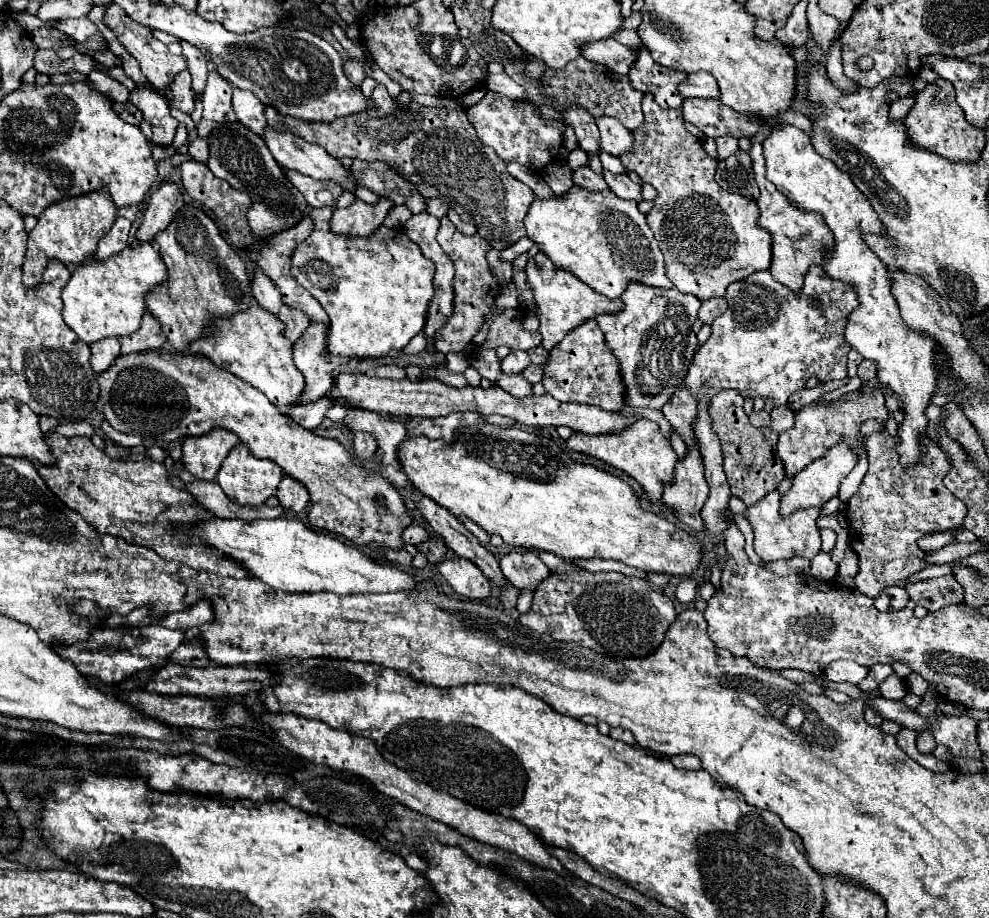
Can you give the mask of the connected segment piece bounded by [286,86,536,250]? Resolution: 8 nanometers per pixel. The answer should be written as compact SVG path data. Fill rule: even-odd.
M376 86L372 92L374 108L350 114L346 118L338 118L330 124L308 124L298 120L286 120L286 124L298 134L300 138L322 146L332 158L358 158L366 162L384 162L390 164L398 174L404 176L404 180L412 182L418 192L424 198L442 198L448 202L448 206L460 214L464 222L472 222L478 230L478 234L494 248L502 250L518 240L518 236L526 236L524 228L524 216L530 208L530 204L536 200L536 194L516 178L512 178L506 172L506 162L498 158L494 148L488 148L480 142L476 136L474 126L466 118L466 112L462 108L448 110L448 108L430 108L420 106L416 102L410 102L410 108L394 108L394 98L388 94L384 86Z

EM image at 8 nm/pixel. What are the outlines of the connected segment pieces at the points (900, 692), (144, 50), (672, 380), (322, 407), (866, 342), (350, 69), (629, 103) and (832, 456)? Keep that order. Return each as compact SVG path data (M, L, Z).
M892 674L880 684L880 692L886 700L902 700L908 690L906 690L904 680L900 680L896 674Z
M110 4L110 6L106 8L104 22L110 26L110 30L116 34L116 38L122 40L122 44L126 46L126 50L138 60L138 64L140 64L140 68L142 68L142 74L144 74L156 88L168 88L168 86L174 82L176 74L186 68L184 56L176 58L176 56L168 54L168 48L162 46L162 42L158 42L158 40L152 38L152 30L146 28L146 26L142 26L142 24L136 24L134 20L130 20L130 18L122 12L122 8L120 8L118 4Z
M632 282L622 294L624 310L618 314L598 316L606 346L618 360L622 384L626 384L626 406L662 408L674 392L684 384L686 372L680 372L680 346L696 348L692 324L700 308L700 300L682 294L676 288L660 290Z
M324 396L324 398L316 400L316 402L310 402L310 404L300 404L300 406L292 406L292 408L286 406L284 408L284 414L290 420L294 420L296 424L300 424L302 428L314 430L322 422L322 418L324 418L324 414L326 414L326 410L330 406L332 406L330 398Z
M786 124L782 130L772 130L770 136L764 142L764 158L766 158L766 178L778 188L778 192L782 192L792 204L796 204L796 208L800 208L804 212L818 212L824 218L824 222L828 224L828 228L832 230L832 234L834 234L834 250L826 254L828 258L824 260L824 272L830 278L852 286L856 296L858 296L858 302L860 302L858 308L848 316L848 324L844 328L844 338L852 344L852 348L860 356L864 356L864 360L876 362L880 384L884 384L886 388L894 390L900 398L904 398L904 414L906 414L906 418L898 426L898 436L900 436L898 452L902 456L900 458L902 466L910 466L910 464L920 460L918 436L928 426L928 418L924 416L924 410L930 404L930 398L934 394L938 372L934 368L934 340L930 340L926 334L916 332L916 330L906 326L906 322L900 316L898 302L892 296L892 278L888 276L888 268L880 262L880 258L864 242L866 234L886 234L884 224L878 220L878 216L876 216L874 208L870 206L868 198L854 186L850 176L846 176L846 172L842 172L832 160L822 158L812 148L810 138L802 130L798 130L796 126Z
M348 60L346 64L344 64L344 72L346 72L346 76L348 76L348 80L352 82L352 84L358 84L358 88L360 88L360 84L362 84L362 80L364 80L364 64L362 62L352 62L352 60Z
M580 56L578 60L572 60L570 64L566 64L560 70L548 68L540 80L544 84L544 94L548 98L552 98L552 106L558 110L564 110L564 108L576 104L576 106L582 106L584 110L588 110L590 116L594 116L594 118L612 116L630 130L636 130L642 124L640 102L642 102L644 94L630 86L628 76L610 72L608 68L602 68L602 64L594 64Z
M840 442L838 446L830 448L826 452L824 458L814 460L810 466L806 466L806 470L802 470L798 476L794 476L792 488L782 496L780 500L780 516L790 516L794 510L802 510L802 508L810 508L810 506L822 506L826 504L830 498L834 498L838 494L838 486L840 482L852 472L852 468L856 466L854 460L854 452L848 448L846 442Z

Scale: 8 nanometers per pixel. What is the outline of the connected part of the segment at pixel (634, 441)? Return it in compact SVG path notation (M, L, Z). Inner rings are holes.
M638 420L638 424L632 424L628 430L620 434L606 434L606 436L574 434L568 440L568 448L580 454L598 458L606 462L608 466L622 470L624 474L628 474L642 486L646 498L654 504L662 498L664 484L670 484L670 480L674 480L674 466L678 462L678 456L672 450L670 442L662 436L658 424L652 420Z

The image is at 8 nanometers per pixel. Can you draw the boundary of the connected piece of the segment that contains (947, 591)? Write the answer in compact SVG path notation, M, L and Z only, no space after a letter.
M952 574L908 584L906 592L910 600L914 600L918 606L924 606L930 612L942 610L950 604L962 604L964 600L964 590Z

